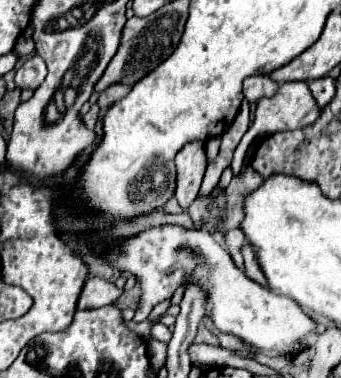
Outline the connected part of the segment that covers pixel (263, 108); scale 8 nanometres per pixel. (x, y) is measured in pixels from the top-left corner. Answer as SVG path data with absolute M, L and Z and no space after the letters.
M286 82L280 86L280 90L272 96L272 98L262 98L258 100L256 112L254 112L254 122L248 128L248 132L244 134L244 138L240 140L234 158L232 158L233 176L237 175L244 161L244 152L250 146L250 142L256 136L268 136L268 134L276 134L276 132L286 132L286 130L298 130L298 128L306 128L312 126L322 114L322 108L318 106L316 98L310 94L310 88L306 82Z

